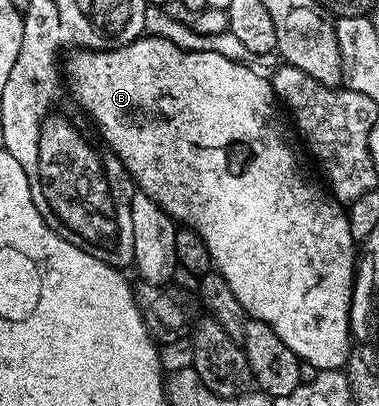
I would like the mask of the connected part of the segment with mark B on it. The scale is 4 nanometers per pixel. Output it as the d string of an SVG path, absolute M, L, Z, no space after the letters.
M146 34L134 40L132 44L122 44L119 48L75 50L72 53L67 60L67 76L65 72L65 84L69 89L70 99L76 105L79 103L91 115L92 122L99 127L99 132L103 135L102 143L123 163L134 187L149 198L153 198L153 202L157 202L157 206L164 208L172 220L197 230L197 234L205 238L205 246L209 246L214 271L221 273L225 282L229 282L229 290L237 294L237 302L241 302L248 317L273 326L281 342L285 342L285 346L289 346L289 350L293 350L293 354L297 354L308 369L321 372L346 369L351 359L353 343L351 290L355 287L357 271L357 241L349 230L344 205L336 200L318 179L315 181L307 173L298 150L291 145L291 140L287 137L288 121L277 103L270 79L266 75L263 77L261 73L247 68L251 66L238 60L230 60L212 52L190 52L188 48L178 48L176 44L165 38Z

